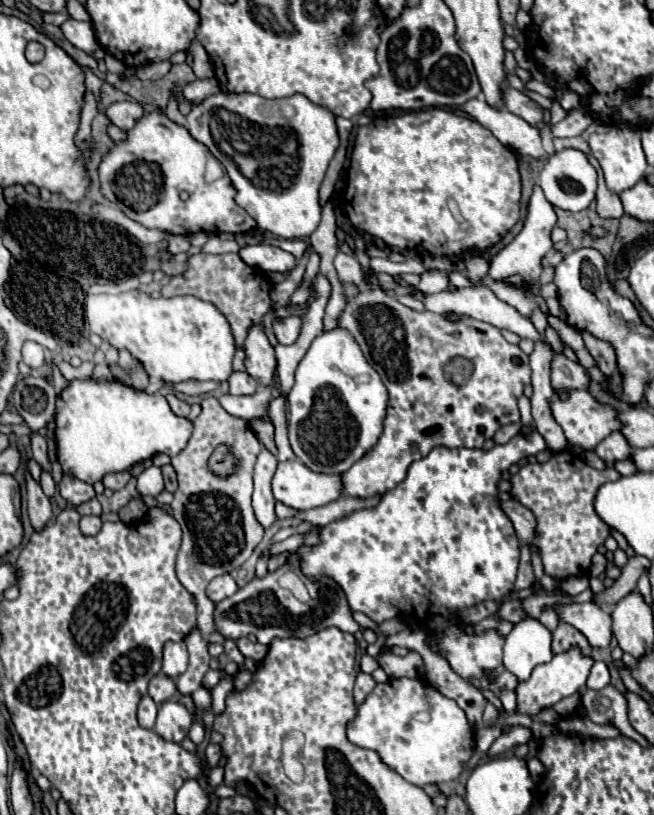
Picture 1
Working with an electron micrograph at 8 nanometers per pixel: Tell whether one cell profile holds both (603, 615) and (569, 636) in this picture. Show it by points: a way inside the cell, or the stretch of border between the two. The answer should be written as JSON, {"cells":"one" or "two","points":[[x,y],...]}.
{"cells":"two","points":[[559,620],[570,623],[570,625],[579,629],[585,635],[585,638],[588,639],[591,648]]}

